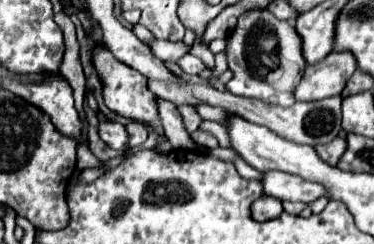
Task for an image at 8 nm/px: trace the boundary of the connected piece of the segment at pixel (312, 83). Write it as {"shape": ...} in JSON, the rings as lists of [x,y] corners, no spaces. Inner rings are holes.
{"shape":[[[347,51],[329,53],[323,61],[309,65],[295,89],[297,101],[319,101],[341,95],[347,79],[355,71],[355,55]]]}

